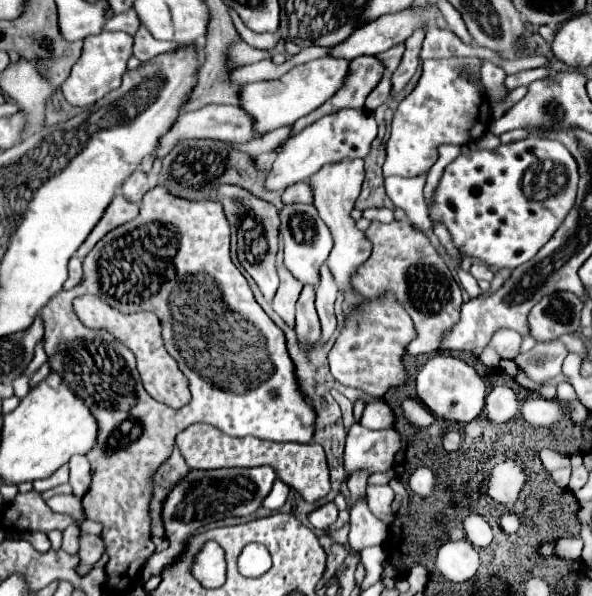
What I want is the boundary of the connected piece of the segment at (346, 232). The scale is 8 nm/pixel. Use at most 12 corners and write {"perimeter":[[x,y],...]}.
{"perimeter":[[364,160],[323,166],[309,180],[335,246],[327,260],[343,292],[373,248],[351,212]]}

